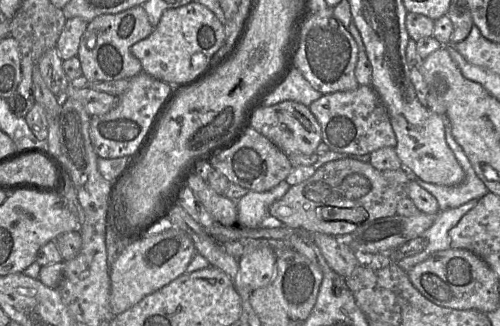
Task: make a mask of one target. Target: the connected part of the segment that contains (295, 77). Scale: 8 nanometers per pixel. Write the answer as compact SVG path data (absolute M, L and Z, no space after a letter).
M293 68L286 80L264 100L263 106L295 101L309 107L322 95L311 86L298 69Z

